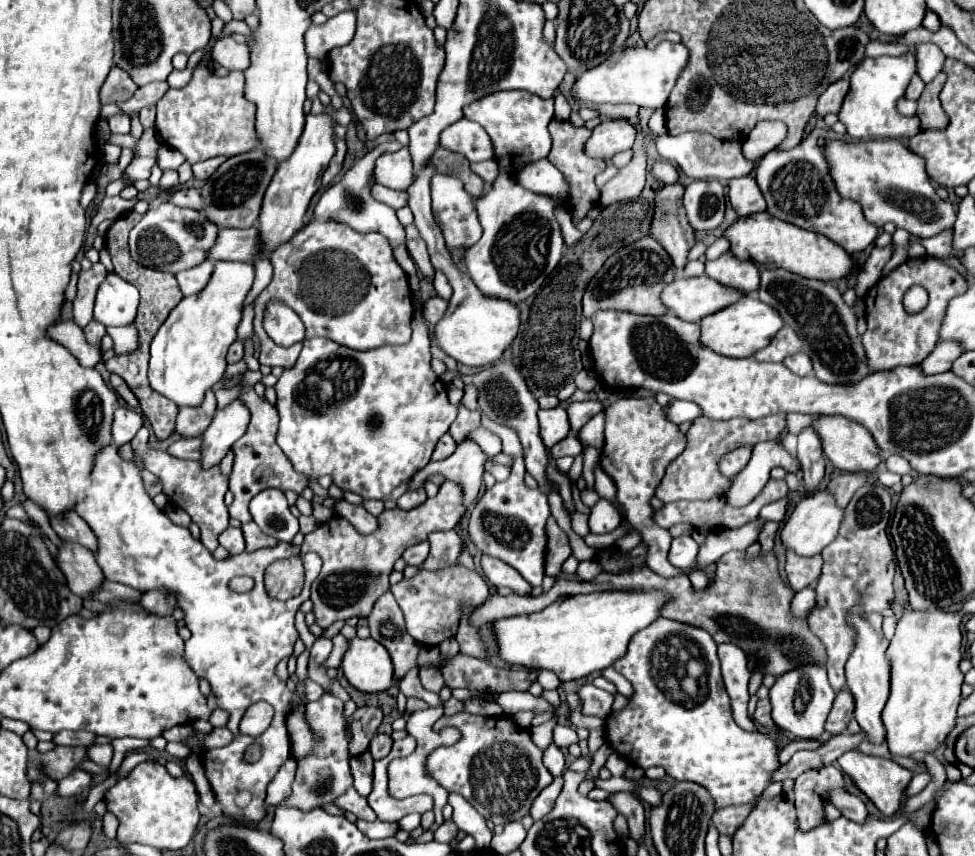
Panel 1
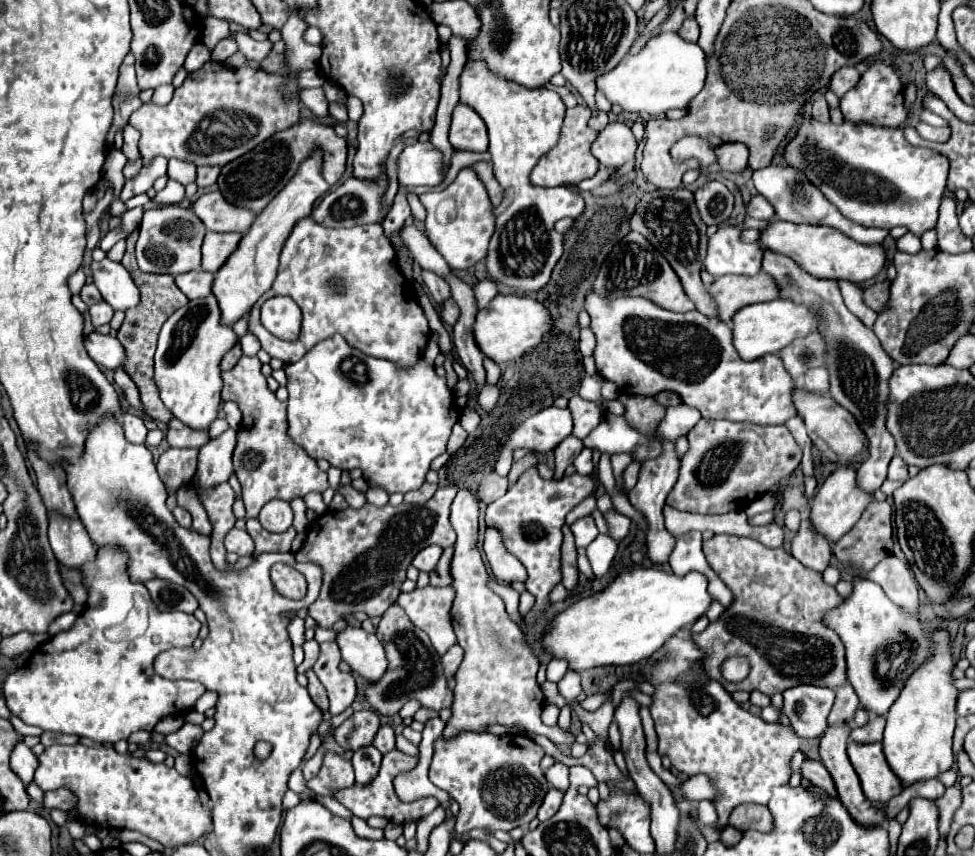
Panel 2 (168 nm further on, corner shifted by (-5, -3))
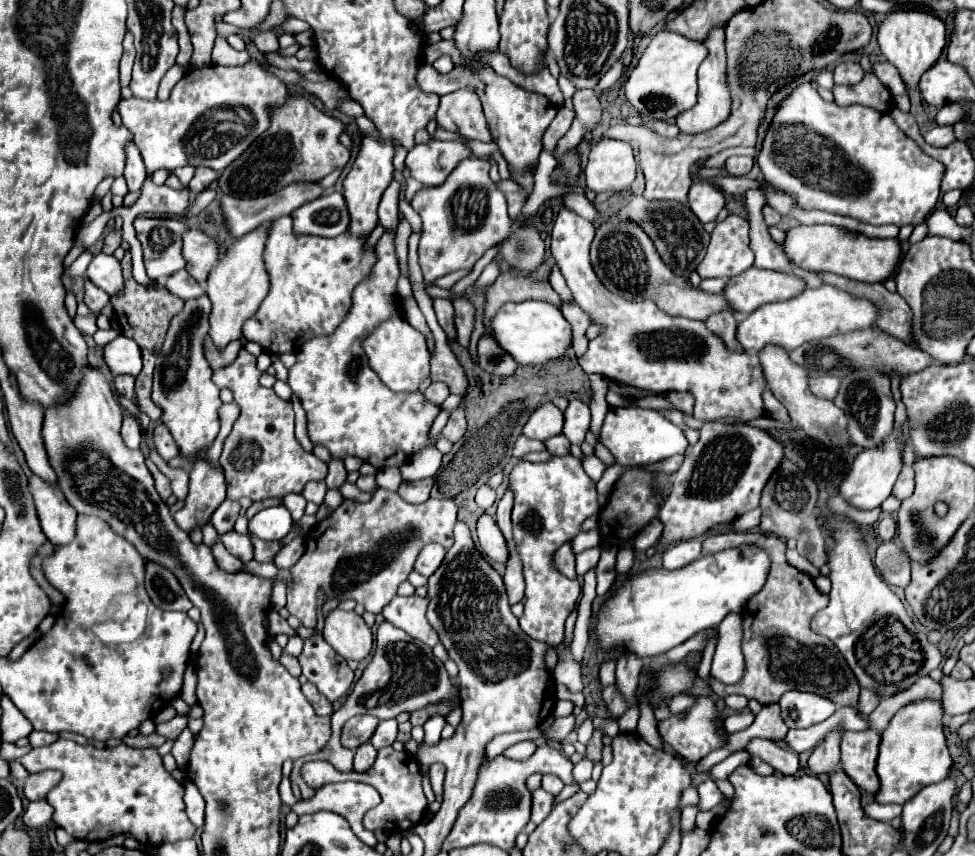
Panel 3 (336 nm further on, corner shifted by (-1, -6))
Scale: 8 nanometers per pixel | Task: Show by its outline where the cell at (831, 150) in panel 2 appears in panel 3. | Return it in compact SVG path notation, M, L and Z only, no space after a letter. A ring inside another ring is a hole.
M801 84L787 100L781 102L757 156L761 172L773 188L793 192L803 208L817 208L839 216L857 218L859 222L881 226L917 226L935 208L941 196L945 166L927 156L909 136L905 136L889 114L865 106L841 108L825 102L811 84Z

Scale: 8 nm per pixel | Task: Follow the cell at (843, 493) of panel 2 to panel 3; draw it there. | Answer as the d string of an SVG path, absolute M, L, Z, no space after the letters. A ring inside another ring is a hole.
M903 426L901 434L897 434L893 430L889 440L881 448L863 450L855 458L851 470L845 474L845 478L839 482L839 488L837 488L839 496L843 496L853 508L857 508L857 510L873 510L873 508L881 506L881 502L891 494L891 488L893 488L895 480L897 480L897 474L899 474L901 466L903 466L901 464L901 446L899 446L901 436L909 440L909 432L907 432L905 426Z

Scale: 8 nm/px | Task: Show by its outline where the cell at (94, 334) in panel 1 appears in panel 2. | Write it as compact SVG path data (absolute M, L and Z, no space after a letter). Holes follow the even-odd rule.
M101 301L101 303L93 305L93 307L89 307L89 313L91 313L93 327L105 325L105 323L109 323L109 321L111 321L111 317L113 317L113 309L111 309L105 301Z

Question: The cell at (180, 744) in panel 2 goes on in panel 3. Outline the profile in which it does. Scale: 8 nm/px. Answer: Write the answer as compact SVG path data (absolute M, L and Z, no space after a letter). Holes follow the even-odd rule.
M175 716L173 720L169 722L163 722L163 724L157 724L157 734L165 736L167 740L177 740L177 736L183 732L183 728L187 726L187 720L185 716Z

